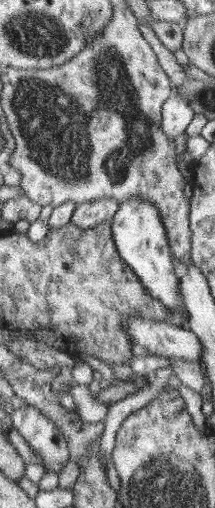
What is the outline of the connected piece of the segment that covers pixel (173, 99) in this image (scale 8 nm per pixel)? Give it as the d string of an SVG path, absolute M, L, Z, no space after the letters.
M170 94L161 107L161 130L170 138L185 132L194 112L186 98L180 94Z

